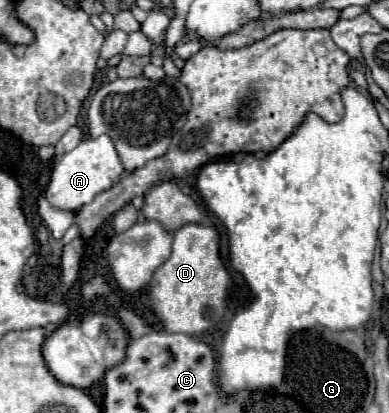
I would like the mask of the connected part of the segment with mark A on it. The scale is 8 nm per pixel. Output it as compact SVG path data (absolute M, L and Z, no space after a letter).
M111 136L87 138L87 140L81 140L81 144L75 150L57 158L45 198L51 202L51 206L59 210L75 212L81 206L89 204L99 192L105 192L107 188L111 188L123 174L125 174L125 168L117 156Z

